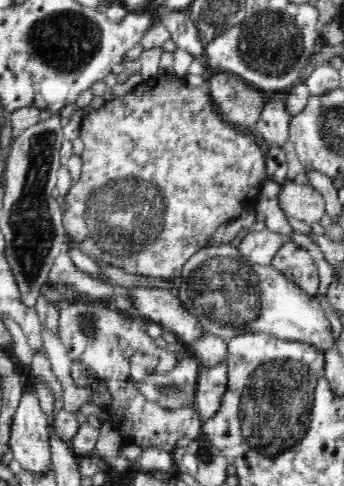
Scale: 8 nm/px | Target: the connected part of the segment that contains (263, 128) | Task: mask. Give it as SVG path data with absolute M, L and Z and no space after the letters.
M271 94L257 122L256 135L269 146L284 148L289 139L290 116L282 95Z

